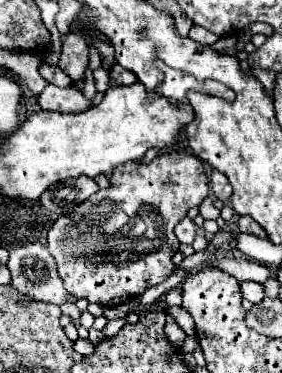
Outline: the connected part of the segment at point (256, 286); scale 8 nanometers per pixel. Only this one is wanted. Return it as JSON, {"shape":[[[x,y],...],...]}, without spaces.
{"shape":[[[244,281],[244,283],[240,285],[240,289],[242,289],[244,299],[248,299],[250,303],[258,303],[258,301],[262,301],[262,299],[264,299],[264,287],[262,287],[260,283]]]}

